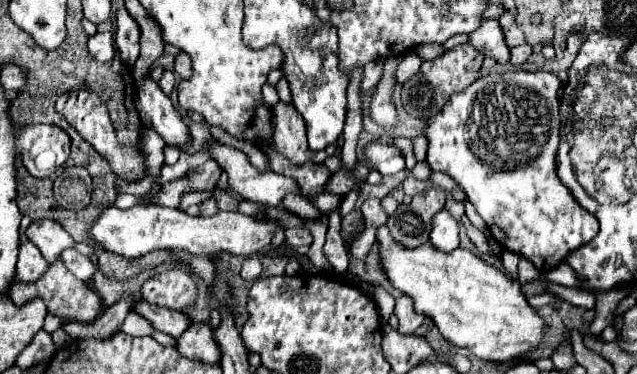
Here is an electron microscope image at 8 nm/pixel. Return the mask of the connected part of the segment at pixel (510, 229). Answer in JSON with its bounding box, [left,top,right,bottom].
[427,72,599,274]

